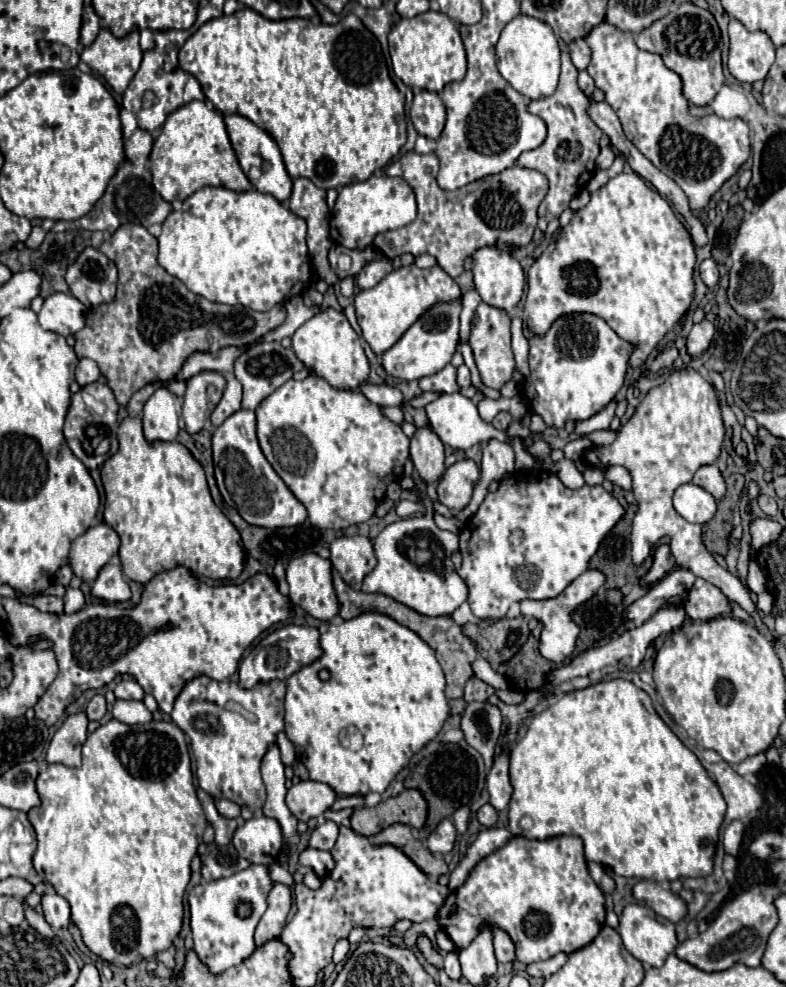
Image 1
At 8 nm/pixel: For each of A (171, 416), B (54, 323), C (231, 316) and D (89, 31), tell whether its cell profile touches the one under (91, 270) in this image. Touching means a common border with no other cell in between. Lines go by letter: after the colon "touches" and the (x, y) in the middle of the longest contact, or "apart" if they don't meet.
A: apart
B: touches (78, 299)
C: touches (116, 279)
D: apart

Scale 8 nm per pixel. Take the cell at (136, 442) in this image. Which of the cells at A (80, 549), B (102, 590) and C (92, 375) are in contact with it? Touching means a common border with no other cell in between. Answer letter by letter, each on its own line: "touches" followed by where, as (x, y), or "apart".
A: touches (117, 535)
B: touches (122, 571)
C: apart

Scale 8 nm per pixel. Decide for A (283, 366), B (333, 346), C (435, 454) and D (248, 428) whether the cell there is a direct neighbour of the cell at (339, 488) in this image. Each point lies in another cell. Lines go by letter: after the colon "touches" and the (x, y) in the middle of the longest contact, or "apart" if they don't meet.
A: touches (272, 391)
B: touches (332, 385)
C: touches (408, 449)
D: touches (275, 470)

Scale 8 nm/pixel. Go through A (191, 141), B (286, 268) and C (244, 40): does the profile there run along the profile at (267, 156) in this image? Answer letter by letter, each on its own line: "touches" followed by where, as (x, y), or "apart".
A: touches (232, 147)
B: touches (270, 194)
C: touches (269, 135)

